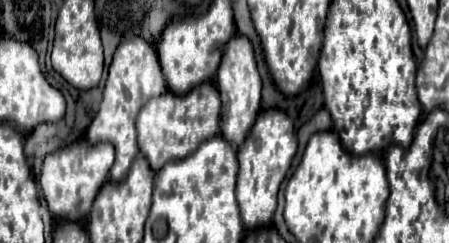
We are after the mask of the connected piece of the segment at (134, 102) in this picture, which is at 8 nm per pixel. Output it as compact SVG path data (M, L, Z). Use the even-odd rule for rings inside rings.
M132 36L132 38L124 40L112 56L112 64L108 70L100 110L96 112L96 116L88 128L88 134L86 134L92 144L100 142L100 140L108 140L114 144L116 162L110 168L110 180L112 182L124 180L124 176L130 170L134 156L138 154L136 126L134 126L138 110L142 108L142 104L150 96L160 96L164 90L166 90L166 80L162 76L162 70L160 70L158 58L156 58L156 48L148 42L144 42L144 38L140 38L140 36Z

